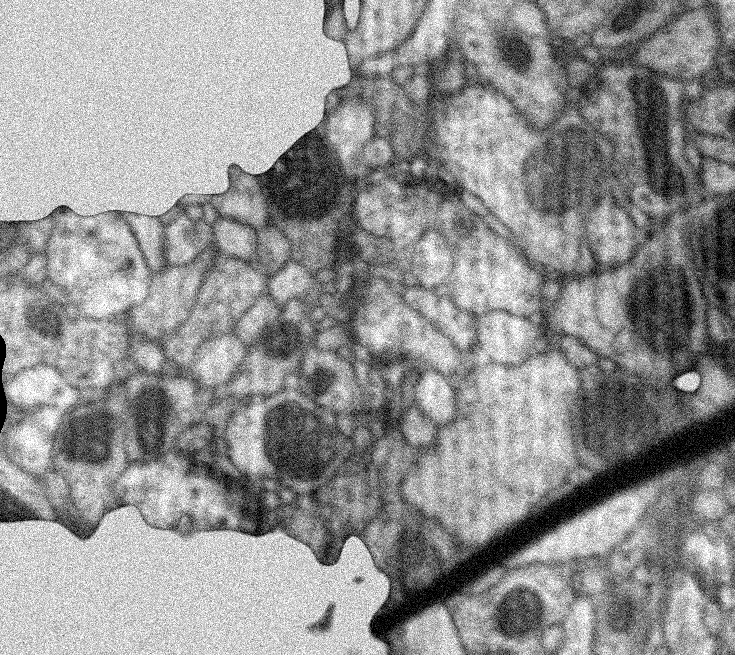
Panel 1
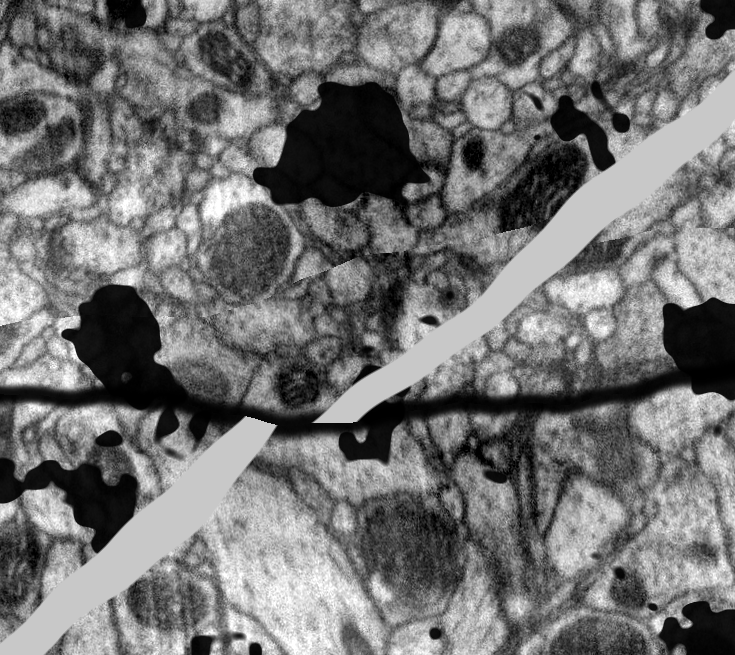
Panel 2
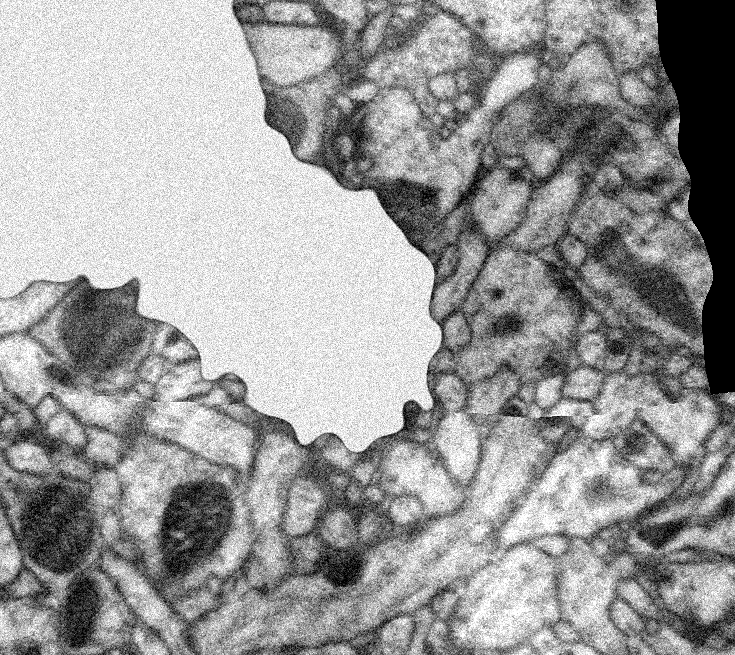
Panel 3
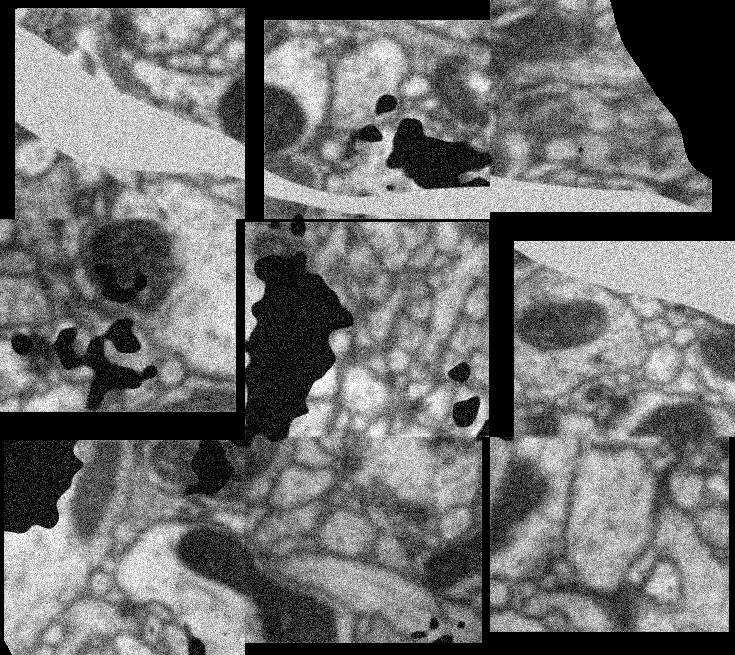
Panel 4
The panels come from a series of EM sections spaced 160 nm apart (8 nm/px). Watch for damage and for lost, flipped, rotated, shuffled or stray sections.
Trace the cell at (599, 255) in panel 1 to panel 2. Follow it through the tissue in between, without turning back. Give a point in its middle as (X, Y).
(588, 514)

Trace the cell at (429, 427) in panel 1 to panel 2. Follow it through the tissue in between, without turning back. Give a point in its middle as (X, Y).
(344, 372)

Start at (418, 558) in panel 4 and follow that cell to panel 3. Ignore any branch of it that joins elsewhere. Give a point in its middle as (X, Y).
(363, 588)

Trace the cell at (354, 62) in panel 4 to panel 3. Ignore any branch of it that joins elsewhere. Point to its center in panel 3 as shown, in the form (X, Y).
(438, 46)

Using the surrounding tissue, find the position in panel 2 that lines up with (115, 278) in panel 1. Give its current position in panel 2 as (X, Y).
(374, 45)

